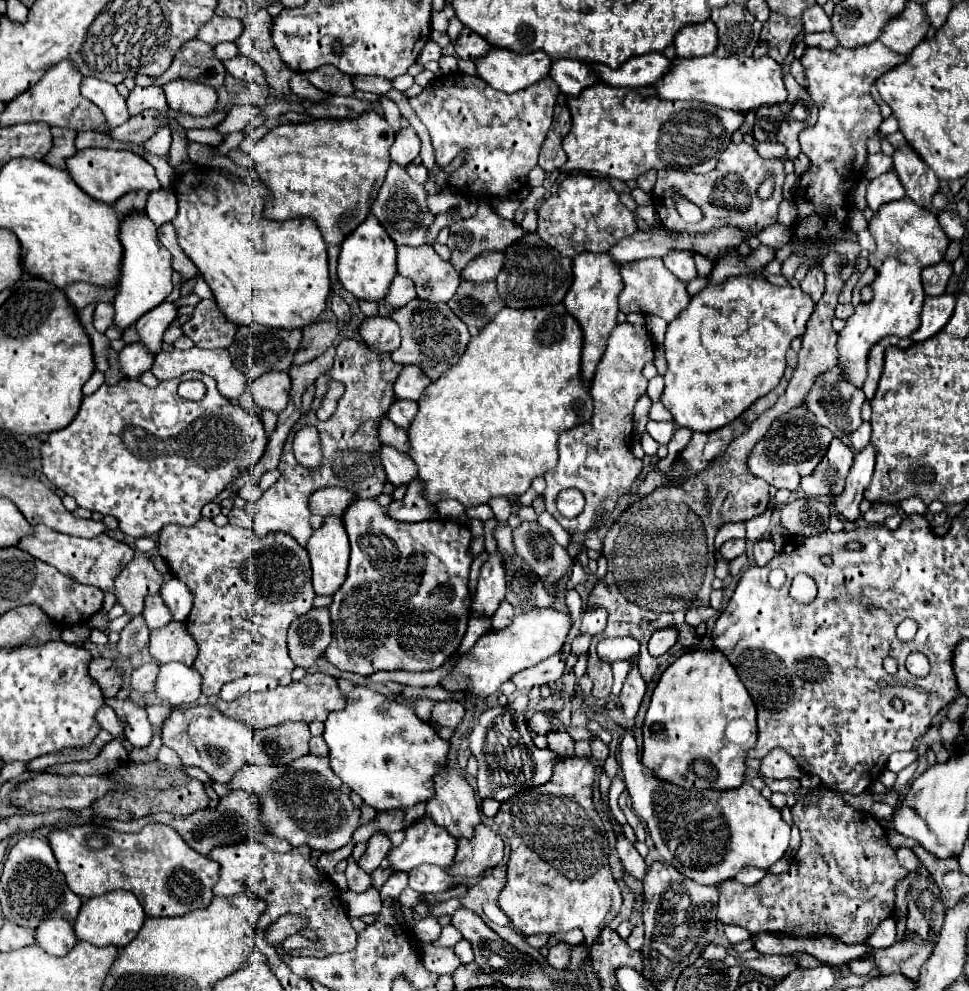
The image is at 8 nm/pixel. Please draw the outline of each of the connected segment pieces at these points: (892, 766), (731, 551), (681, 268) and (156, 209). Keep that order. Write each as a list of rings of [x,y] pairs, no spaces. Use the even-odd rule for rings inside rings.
[[[914,750],[914,752],[896,752],[896,754],[892,754],[892,756],[888,758],[886,768],[892,770],[892,772],[900,772],[902,768],[910,766],[910,764],[916,762],[916,760],[918,760],[918,752],[916,752],[916,750]]]
[[[728,540],[728,542],[724,542],[722,546],[720,546],[720,556],[726,560],[726,562],[730,562],[730,560],[734,560],[736,556],[740,556],[740,554],[744,554],[746,552],[746,540]]]
[[[672,252],[664,258],[664,264],[668,270],[672,270],[674,276],[678,276],[682,282],[690,282],[698,278],[698,270],[694,266],[694,256],[692,252]]]
[[[160,188],[160,192],[154,192],[148,196],[146,212],[156,220],[156,226],[170,222],[176,216],[176,194],[172,190]]]

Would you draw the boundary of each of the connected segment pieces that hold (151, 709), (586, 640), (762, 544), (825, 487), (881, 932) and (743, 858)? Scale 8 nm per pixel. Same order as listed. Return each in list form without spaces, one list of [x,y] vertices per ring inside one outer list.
[[[153,705],[146,707],[148,720],[153,727],[162,729],[163,722],[170,713],[170,707],[162,705]]]
[[[578,634],[578,636],[572,640],[570,646],[572,646],[570,652],[572,652],[576,658],[586,656],[586,654],[588,654],[588,646],[590,646],[590,634]]]
[[[762,538],[754,544],[754,558],[758,566],[766,566],[774,558],[774,542],[770,538]]]
[[[834,438],[822,462],[816,466],[816,470],[810,476],[802,480],[800,488],[806,492],[806,496],[828,502],[832,496],[838,496],[844,490],[844,482],[852,462],[854,454],[850,446]]]
[[[890,916],[888,920],[884,920],[878,930],[866,940],[868,946],[872,948],[888,948],[896,942],[896,918]]]
[[[630,734],[620,744],[620,768],[632,810],[646,822],[656,850],[690,880],[718,884],[734,878],[744,866],[766,870],[788,850],[790,826],[782,820],[780,810],[748,782],[732,790],[686,790],[668,784],[656,778],[650,768],[644,768]]]

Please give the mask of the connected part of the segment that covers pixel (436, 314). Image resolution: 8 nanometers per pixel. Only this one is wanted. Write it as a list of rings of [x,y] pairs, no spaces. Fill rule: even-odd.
[[[412,300],[404,308],[398,308],[390,314],[402,330],[402,346],[392,352],[392,360],[400,364],[416,364],[422,366],[424,372],[432,378],[438,380],[448,368],[454,366],[454,354],[456,360],[464,354],[470,334],[468,328],[462,320],[456,320],[456,330],[452,328],[452,310],[448,304],[430,304],[428,300]]]

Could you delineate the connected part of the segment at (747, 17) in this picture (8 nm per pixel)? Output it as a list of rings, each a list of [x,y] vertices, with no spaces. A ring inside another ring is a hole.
[[[742,4],[714,8],[710,20],[718,28],[716,56],[752,56],[762,24]]]

